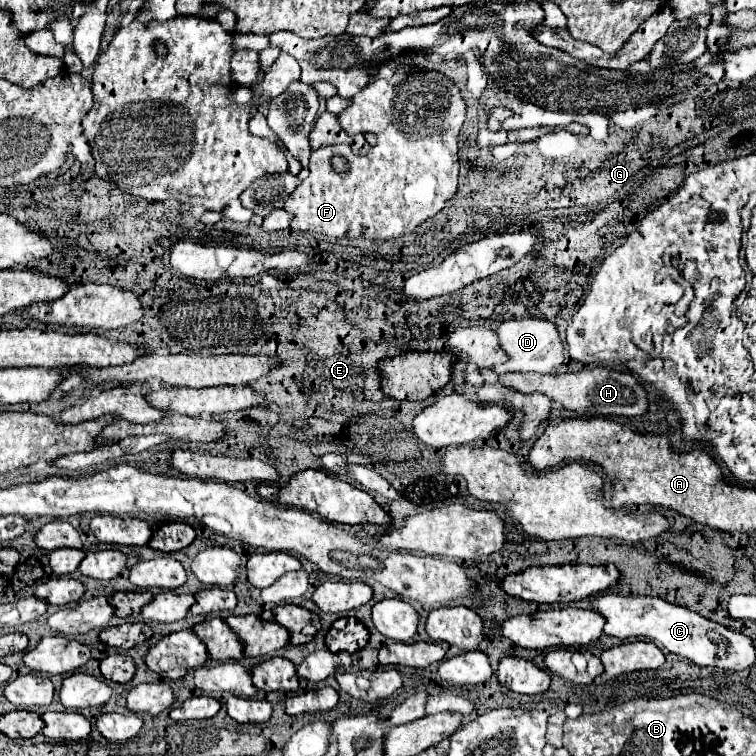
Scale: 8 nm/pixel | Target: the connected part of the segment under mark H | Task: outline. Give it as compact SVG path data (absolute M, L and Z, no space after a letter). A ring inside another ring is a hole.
M596 366L596 368L586 368L580 372L572 372L572 374L502 374L500 376L504 386L510 386L514 390L520 392L540 392L550 396L556 404L560 404L562 408L574 412L576 416L606 416L606 418L630 418L630 416L640 416L648 410L648 396L646 390L642 386L642 382L630 374L630 372L622 372L622 370L614 370L614 368L604 368L604 366Z

